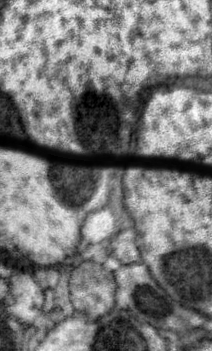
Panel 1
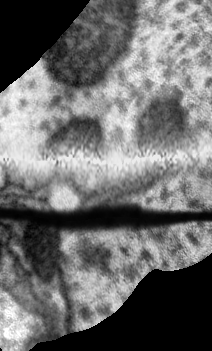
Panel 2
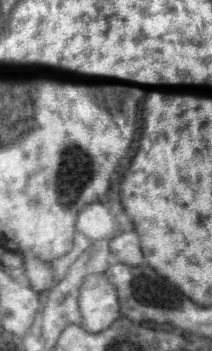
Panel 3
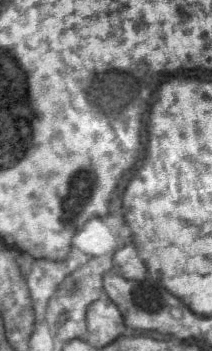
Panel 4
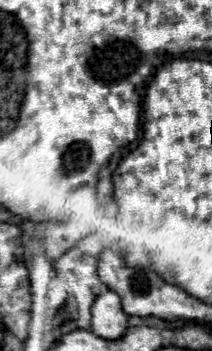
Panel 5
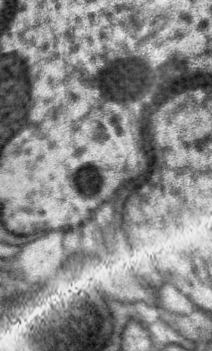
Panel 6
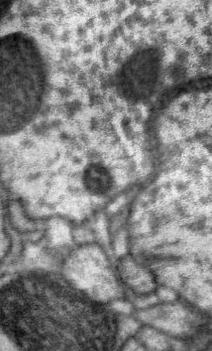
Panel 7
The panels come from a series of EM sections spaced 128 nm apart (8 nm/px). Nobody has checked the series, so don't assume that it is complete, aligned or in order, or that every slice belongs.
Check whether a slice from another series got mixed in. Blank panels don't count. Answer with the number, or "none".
none

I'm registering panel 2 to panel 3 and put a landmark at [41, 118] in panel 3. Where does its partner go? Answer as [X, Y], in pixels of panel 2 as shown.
[93, 90]

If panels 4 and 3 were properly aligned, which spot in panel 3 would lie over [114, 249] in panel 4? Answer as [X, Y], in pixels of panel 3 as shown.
[114, 234]

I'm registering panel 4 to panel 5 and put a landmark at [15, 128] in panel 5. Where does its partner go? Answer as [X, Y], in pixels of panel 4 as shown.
[22, 157]

